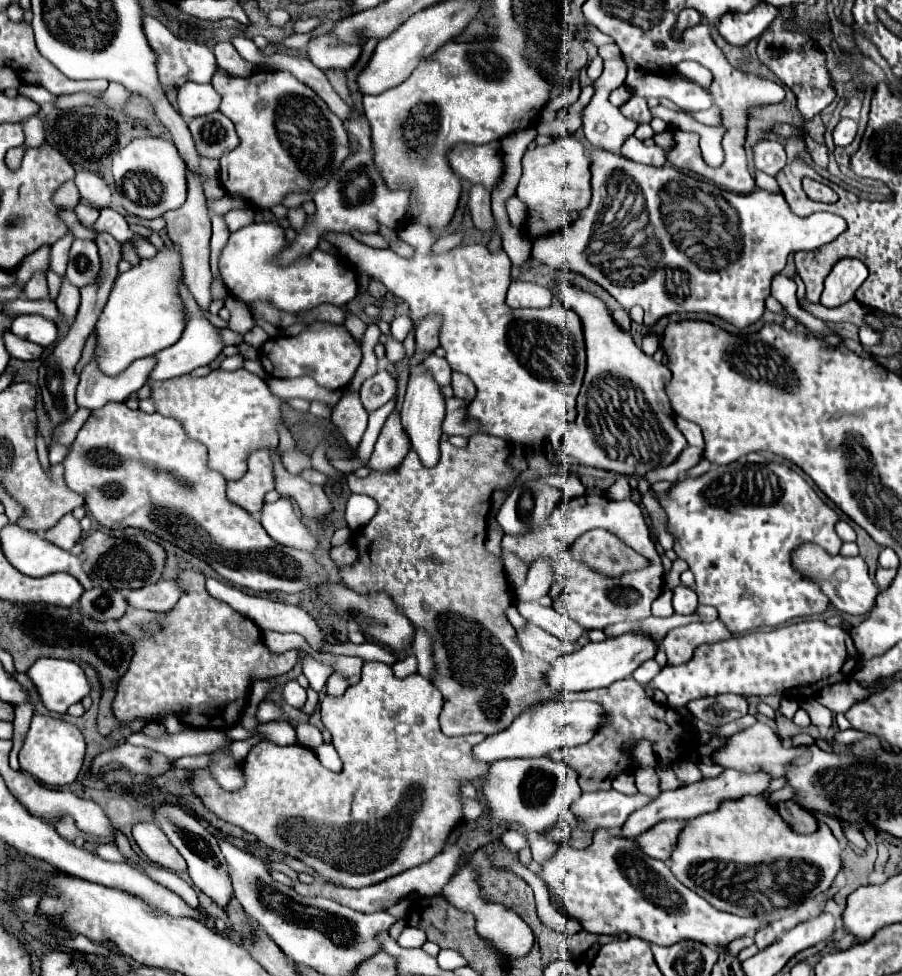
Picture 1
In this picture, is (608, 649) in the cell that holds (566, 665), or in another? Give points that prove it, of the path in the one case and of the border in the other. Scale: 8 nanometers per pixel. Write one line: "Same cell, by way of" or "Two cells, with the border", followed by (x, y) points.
Same cell, by way of (587, 657)

